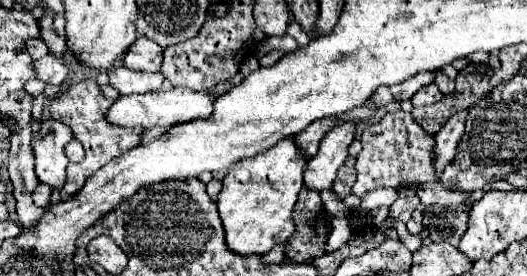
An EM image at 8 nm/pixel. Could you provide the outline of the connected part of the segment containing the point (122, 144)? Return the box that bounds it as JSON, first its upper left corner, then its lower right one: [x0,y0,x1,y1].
[48,78,144,200]

